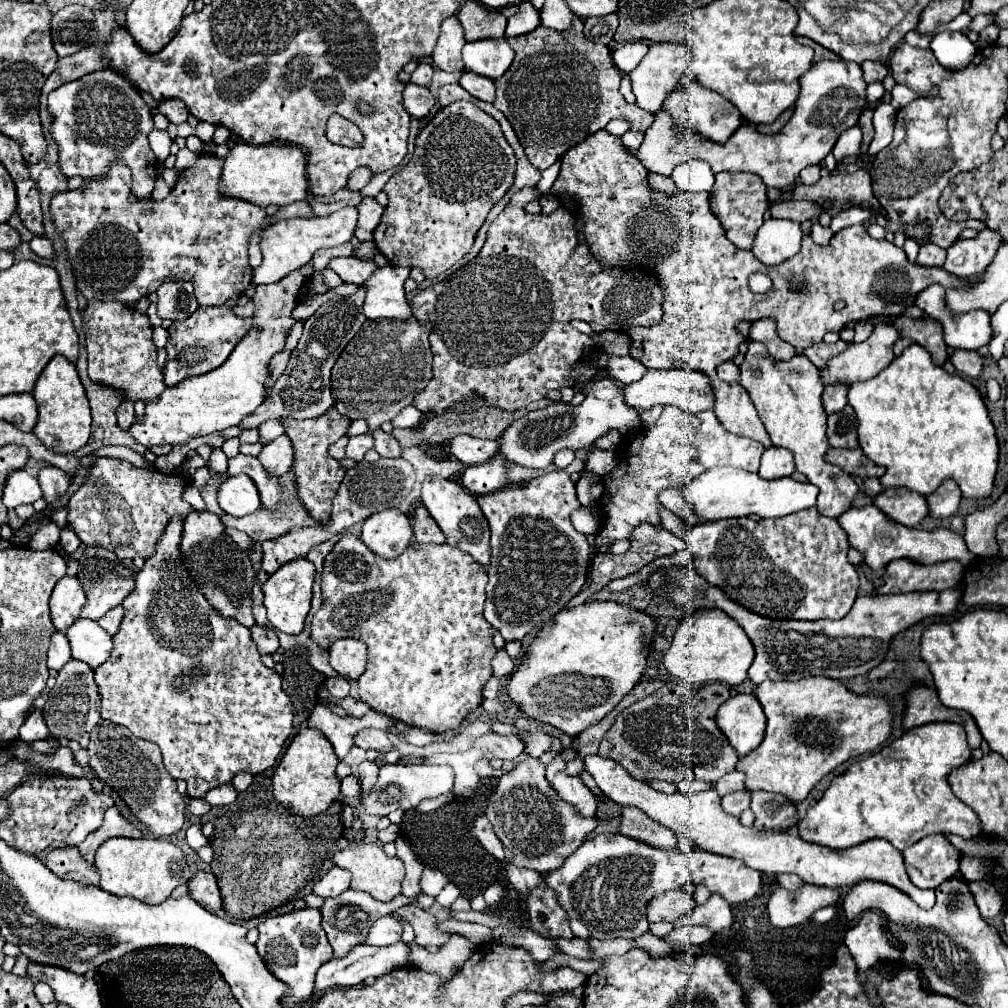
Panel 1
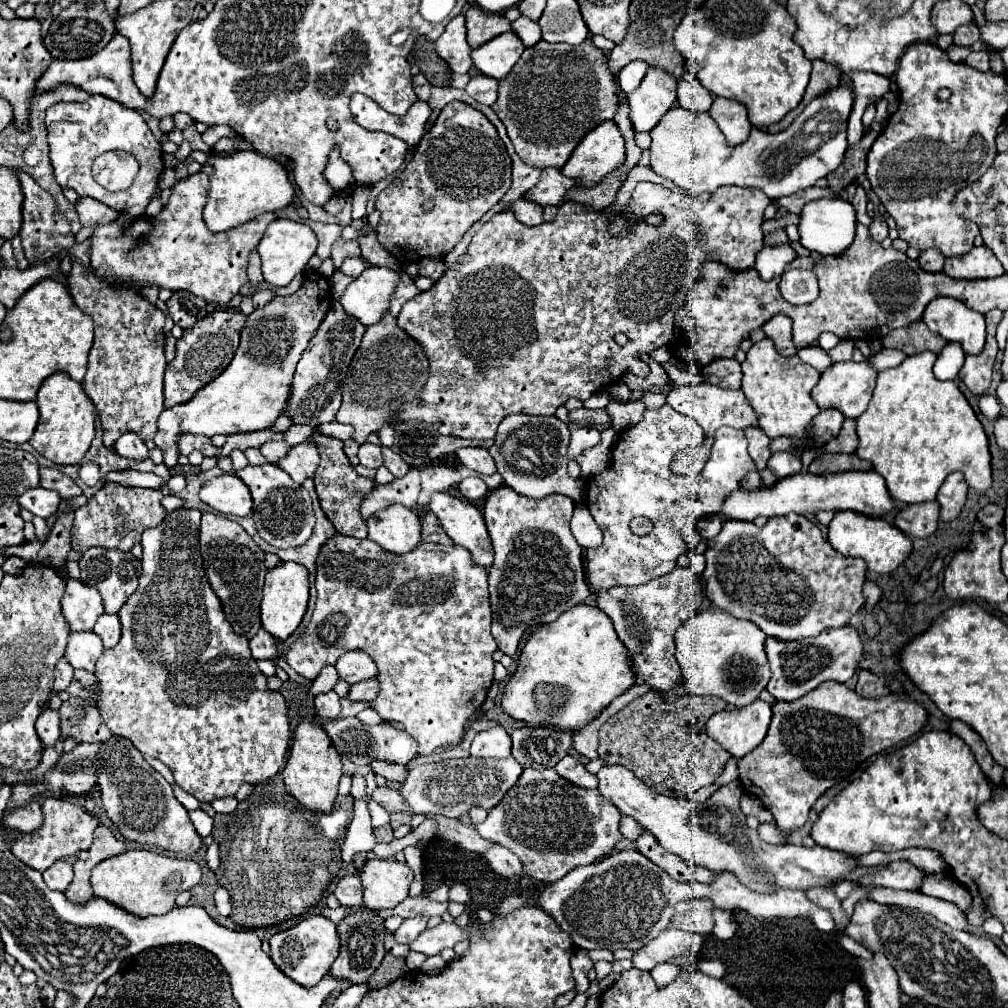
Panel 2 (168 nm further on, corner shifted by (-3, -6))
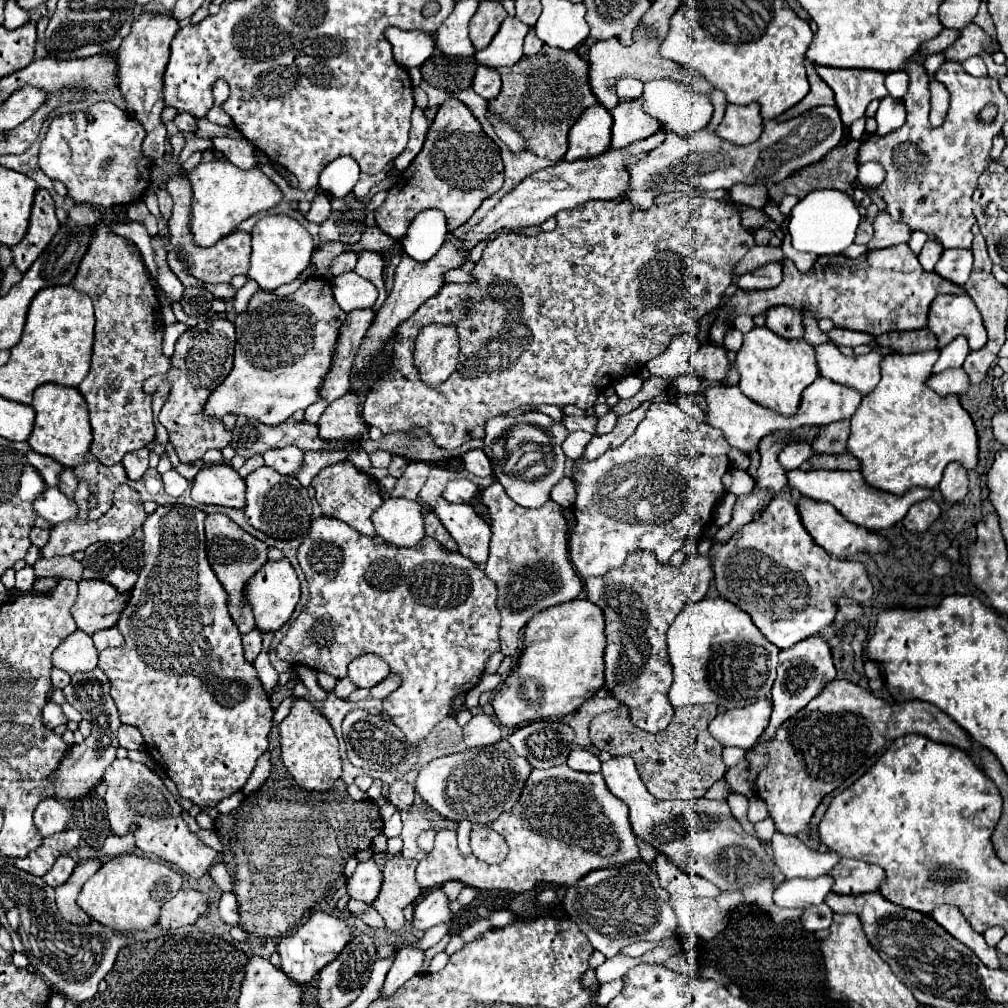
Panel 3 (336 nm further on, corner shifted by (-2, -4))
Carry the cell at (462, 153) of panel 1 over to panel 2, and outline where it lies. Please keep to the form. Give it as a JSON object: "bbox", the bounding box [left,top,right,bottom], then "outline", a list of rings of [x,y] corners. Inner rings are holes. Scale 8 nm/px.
{"bbox":[375,102,511,266],"outline":[[[449,102],[441,110],[433,128],[421,138],[405,172],[401,172],[401,176],[377,196],[375,208],[381,210],[381,220],[377,226],[379,244],[401,266],[419,262],[421,258],[443,260],[463,240],[465,232],[505,196],[511,186],[511,166],[511,158],[495,126],[479,110],[463,102]],[[425,202],[433,202],[433,208],[423,210]]]}

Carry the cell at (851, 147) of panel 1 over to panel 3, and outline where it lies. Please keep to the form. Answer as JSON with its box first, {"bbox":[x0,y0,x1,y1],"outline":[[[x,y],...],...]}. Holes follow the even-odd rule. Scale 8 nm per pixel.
{"bbox":[814,66,888,126],"outline":[[[814,66],[818,76],[834,90],[836,106],[844,126],[862,118],[868,104],[888,94],[884,72],[876,70],[844,70],[832,66]]]}

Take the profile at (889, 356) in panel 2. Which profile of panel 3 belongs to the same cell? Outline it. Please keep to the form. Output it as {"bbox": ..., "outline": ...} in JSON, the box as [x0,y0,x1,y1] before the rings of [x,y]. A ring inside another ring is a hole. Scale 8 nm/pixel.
{"bbox":[816,344,880,396],"outline":[[[834,344],[816,346],[818,366],[824,366],[824,378],[854,388],[862,396],[872,392],[880,380],[880,360],[876,352],[864,356],[844,356]]]}

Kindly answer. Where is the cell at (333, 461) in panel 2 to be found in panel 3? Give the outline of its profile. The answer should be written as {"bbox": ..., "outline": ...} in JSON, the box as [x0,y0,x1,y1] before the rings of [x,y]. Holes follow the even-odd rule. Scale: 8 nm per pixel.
{"bbox":[312,460,382,536],"outline":[[[346,460],[346,462],[338,462],[338,464],[332,464],[332,466],[324,468],[318,476],[314,476],[312,486],[316,490],[316,500],[318,500],[320,508],[322,508],[322,514],[338,518],[338,520],[350,524],[360,534],[376,536],[374,524],[370,520],[372,512],[376,508],[380,508],[380,504],[382,504],[382,496],[378,492],[380,488],[378,488],[376,480],[372,480],[368,474],[360,472],[352,462]]]}

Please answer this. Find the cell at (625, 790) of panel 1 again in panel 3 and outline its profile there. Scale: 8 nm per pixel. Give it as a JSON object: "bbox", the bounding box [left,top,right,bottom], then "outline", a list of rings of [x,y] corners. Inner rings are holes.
{"bbox":[602,756,772,908],"outline":[[[628,756],[610,758],[602,764],[604,780],[614,796],[630,808],[630,822],[634,834],[664,854],[670,864],[678,866],[690,876],[700,876],[714,882],[722,890],[742,892],[748,904],[762,908],[772,904],[772,878],[764,866],[766,854],[754,836],[746,834],[732,818],[726,800],[658,800],[642,784],[634,760]]]}

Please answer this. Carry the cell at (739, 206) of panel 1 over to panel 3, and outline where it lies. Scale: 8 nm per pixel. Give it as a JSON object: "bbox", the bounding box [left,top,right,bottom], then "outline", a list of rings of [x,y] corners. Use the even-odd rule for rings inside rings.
{"bbox":[362,196,754,448],"outline":[[[684,196],[672,204],[656,204],[650,210],[632,210],[628,202],[624,200],[592,200],[586,202],[580,208],[574,210],[560,210],[556,214],[558,226],[552,232],[540,232],[538,236],[522,236],[514,232],[502,232],[494,240],[488,242],[484,248],[484,254],[472,274],[476,276],[474,284],[444,284],[436,296],[432,296],[428,302],[424,302],[404,324],[398,326],[396,338],[394,338],[394,350],[392,350],[392,366],[386,376],[382,376],[370,392],[366,394],[366,400],[362,404],[362,418],[368,426],[376,426],[382,430],[382,434],[390,432],[408,432],[412,428],[426,428],[428,434],[432,436],[434,444],[440,448],[458,448],[470,438],[482,438],[484,436],[484,424],[492,416],[506,414],[512,408],[518,406],[542,406],[542,404],[556,404],[556,406],[566,406],[574,404],[580,410],[588,410],[590,406],[596,404],[598,392],[602,388],[610,386],[614,380],[620,380],[620,376],[628,376],[634,370],[640,370],[648,360],[654,356],[662,354],[670,340],[678,334],[690,332],[698,334],[700,330],[700,320],[710,314],[712,310],[718,308],[722,294],[726,288],[732,284],[732,272],[734,266],[742,260],[742,256],[754,246],[754,238],[750,232],[746,232],[740,226],[740,214],[734,202],[720,202],[720,200],[710,200],[710,198],[700,198],[700,196]],[[468,300],[468,314],[464,314],[462,302]],[[426,324],[456,324],[458,326],[458,336],[460,336],[460,360],[456,372],[440,386],[428,388],[420,378],[418,370],[412,364],[412,354],[414,354],[414,340],[418,332]]]}

